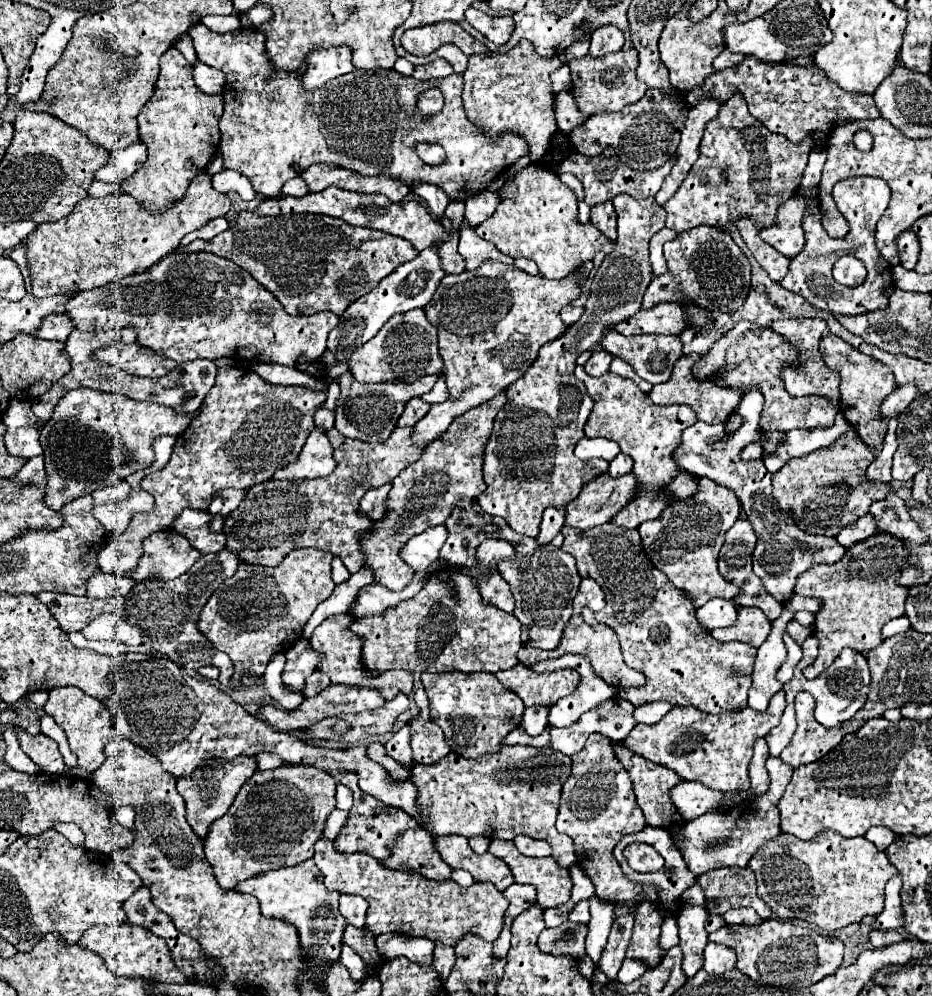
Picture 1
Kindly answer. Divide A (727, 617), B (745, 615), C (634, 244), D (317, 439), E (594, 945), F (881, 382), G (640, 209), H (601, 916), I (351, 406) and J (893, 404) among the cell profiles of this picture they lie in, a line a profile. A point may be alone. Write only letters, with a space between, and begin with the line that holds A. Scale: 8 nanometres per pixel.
A
B
C G
D
E H
F
I
J

